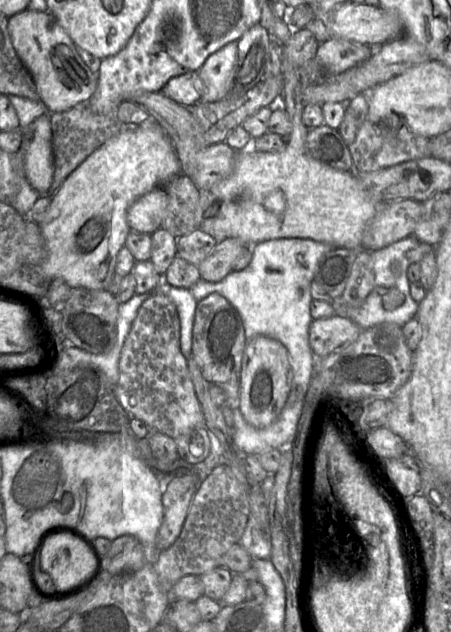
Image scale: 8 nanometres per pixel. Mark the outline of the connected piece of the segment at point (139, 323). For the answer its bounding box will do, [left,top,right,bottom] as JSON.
[114,295,204,439]

